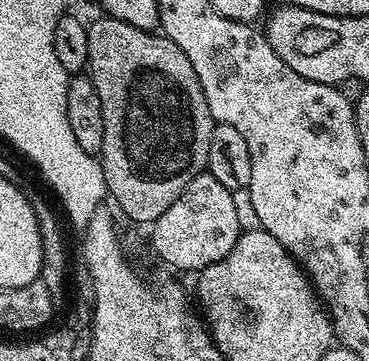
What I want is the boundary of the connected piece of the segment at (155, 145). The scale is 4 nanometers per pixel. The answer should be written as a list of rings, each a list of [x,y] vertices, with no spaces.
[[[101,16],[87,25],[88,76],[100,92],[100,108],[104,108],[104,144],[100,161],[106,193],[134,222],[153,224],[175,202],[176,196],[188,188],[188,184],[206,170],[208,140],[212,140],[212,128],[216,125],[210,114],[208,100],[204,100],[204,88],[192,68],[192,60],[180,52],[171,38],[158,32],[132,28],[124,20]]]

